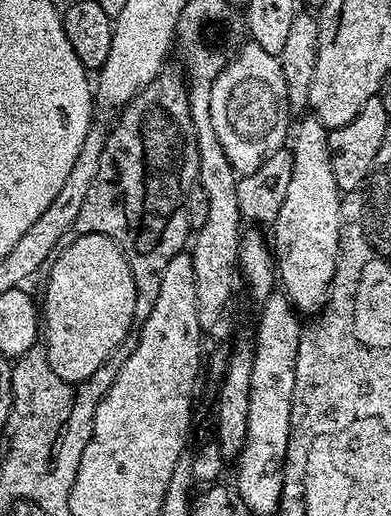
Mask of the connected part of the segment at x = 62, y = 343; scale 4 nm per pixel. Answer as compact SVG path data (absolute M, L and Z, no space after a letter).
M93 233L79 236L73 245L60 250L48 271L45 297L41 300L48 364L60 380L67 385L76 385L91 378L132 332L137 308L134 274L131 273L129 258L122 253L120 246L107 236Z

